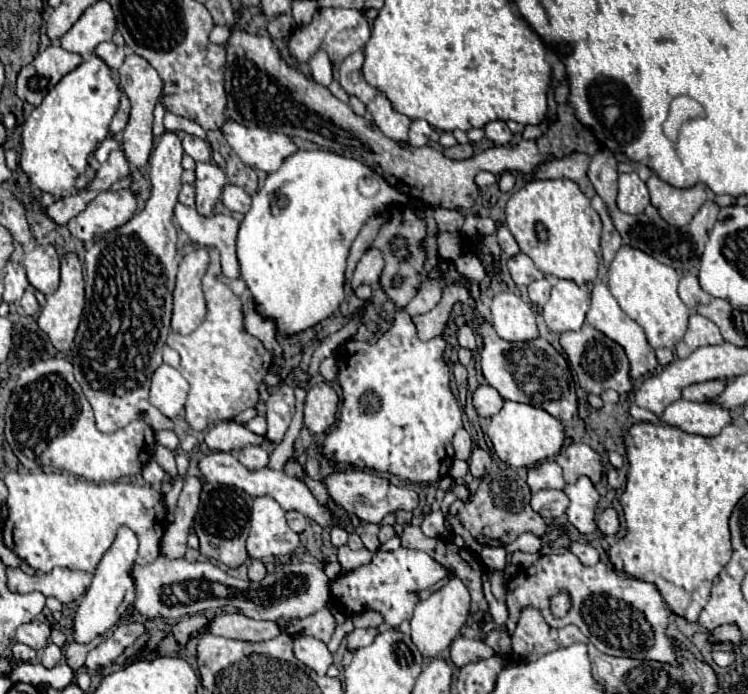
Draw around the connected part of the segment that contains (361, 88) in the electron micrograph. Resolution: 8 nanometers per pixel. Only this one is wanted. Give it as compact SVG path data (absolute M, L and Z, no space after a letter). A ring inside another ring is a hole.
M362 50L350 54L350 56L340 64L338 82L340 82L340 86L344 88L344 92L346 92L348 96L356 96L356 98L362 100L364 104L368 104L378 92L376 92L376 88L372 88L370 84L364 82L362 72L360 72L362 60L364 60Z

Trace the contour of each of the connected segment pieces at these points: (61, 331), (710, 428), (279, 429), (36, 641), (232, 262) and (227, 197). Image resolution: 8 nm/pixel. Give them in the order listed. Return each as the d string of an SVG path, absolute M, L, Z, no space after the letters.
M66 254L66 256L62 256L60 286L58 286L58 290L52 296L46 298L46 306L42 308L42 312L38 316L40 330L44 330L48 334L50 342L54 344L54 348L58 352L68 352L70 344L74 342L82 310L84 310L84 274L82 274L82 264L76 258L76 254Z
M678 400L664 410L662 422L678 426L690 434L716 436L724 426L730 424L730 412L714 404Z
M282 384L270 398L266 400L266 420L268 420L268 432L266 438L274 444L280 444L290 420L294 416L294 390L288 384Z
M32 620L18 628L16 642L22 642L34 650L42 650L50 638L50 624L44 620Z
M178 204L174 208L176 222L190 236L190 240L202 246L216 246L220 250L222 274L228 278L238 278L238 260L236 260L236 234L238 222L228 214L210 214L202 216L196 208Z
M226 184L224 190L222 190L222 204L230 212L242 212L242 214L246 214L248 208L250 208L250 196L240 186Z

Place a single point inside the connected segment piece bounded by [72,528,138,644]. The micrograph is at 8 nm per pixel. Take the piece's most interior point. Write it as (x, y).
(112, 590)

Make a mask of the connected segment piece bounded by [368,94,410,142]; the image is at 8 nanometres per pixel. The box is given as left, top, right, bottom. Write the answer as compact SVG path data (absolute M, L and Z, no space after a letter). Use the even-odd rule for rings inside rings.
M378 94L378 96L368 104L368 112L372 114L374 124L380 128L380 132L382 132L384 136L392 138L394 142L406 142L406 140L408 140L410 118L406 118L404 114L394 112L384 94Z

